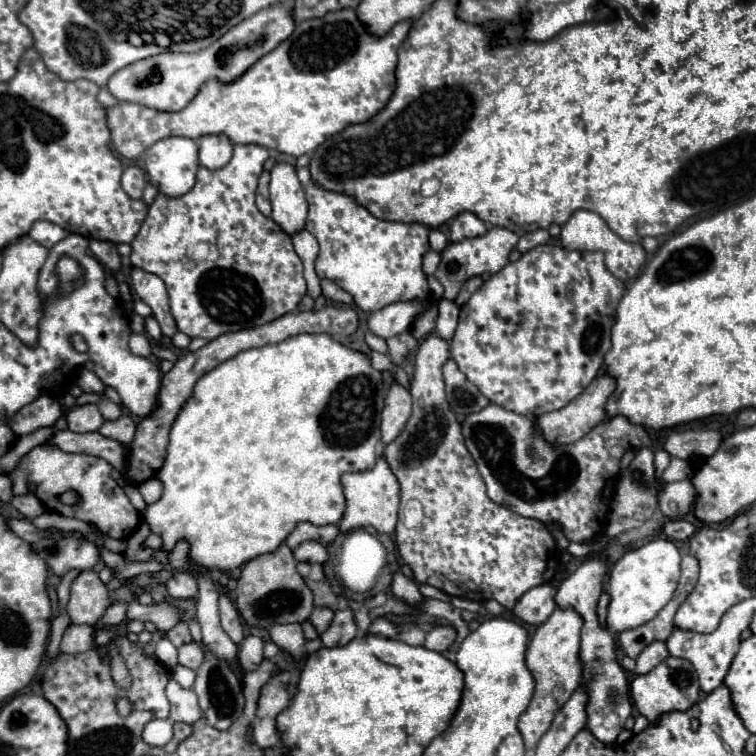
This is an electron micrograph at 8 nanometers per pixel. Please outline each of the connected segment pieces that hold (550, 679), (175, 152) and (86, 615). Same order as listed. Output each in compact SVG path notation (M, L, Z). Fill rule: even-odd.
M555 609L553 615L541 623L531 637L525 653L527 669L535 679L535 693L527 711L519 717L519 731L527 749L535 749L541 735L551 727L555 713L573 695L579 685L581 663L579 663L579 631L583 619L573 609Z
M165 137L151 145L145 151L145 171L147 171L147 181L157 187L159 193L169 195L169 197L181 197L189 193L195 185L195 175L199 169L199 159L197 159L197 143L187 137Z
M81 571L71 583L67 613L75 625L95 625L109 607L107 589L95 571Z

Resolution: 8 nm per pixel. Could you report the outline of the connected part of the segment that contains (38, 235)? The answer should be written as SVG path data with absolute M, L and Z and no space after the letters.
M37 221L31 231L29 231L29 237L37 243L41 243L43 247L53 247L55 243L59 243L61 239L67 237L67 231L57 227L55 223L49 223L49 221Z

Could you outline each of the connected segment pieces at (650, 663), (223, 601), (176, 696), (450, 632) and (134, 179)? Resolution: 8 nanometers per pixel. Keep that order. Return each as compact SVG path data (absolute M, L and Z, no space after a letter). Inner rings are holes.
M653 641L649 647L645 647L643 651L641 651L641 655L637 657L637 669L635 669L635 673L649 673L655 665L659 665L659 663L663 663L665 659L669 657L669 653L667 653L667 647L665 647L665 643L663 641Z
M227 595L219 597L219 611L221 611L221 627L223 631L231 637L235 645L241 645L243 641L243 627L241 627L241 617L237 609L233 607L231 599Z
M169 679L167 685L167 699L171 703L171 721L181 721L193 725L201 717L201 709L197 705L197 695L191 689L179 687L173 679Z
M435 627L427 633L423 647L437 651L437 653L443 653L453 645L453 641L455 641L455 629L453 627Z
M129 167L123 171L121 177L121 187L123 191L131 197L131 199L141 199L141 193L145 189L147 181L145 181L145 173L139 167Z

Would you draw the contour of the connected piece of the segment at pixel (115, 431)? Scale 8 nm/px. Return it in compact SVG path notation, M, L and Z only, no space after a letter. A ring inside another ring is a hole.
M123 415L121 419L105 421L101 425L99 433L113 439L113 441L119 441L121 445L129 445L133 441L133 435L135 435L135 423L129 415Z

